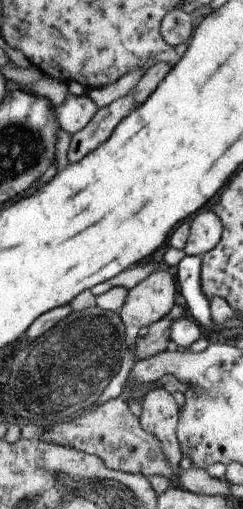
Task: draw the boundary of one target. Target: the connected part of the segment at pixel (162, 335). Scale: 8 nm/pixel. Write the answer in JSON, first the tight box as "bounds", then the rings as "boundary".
{"bounds":[136,306,188,360],"boundary":[[[180,306],[172,308],[168,316],[164,316],[160,322],[148,326],[148,336],[140,338],[136,342],[136,360],[144,360],[148,356],[154,356],[154,354],[160,354],[166,350],[166,344],[170,342],[170,326],[174,320],[180,320],[180,318],[188,318],[186,312],[182,312]]]}

